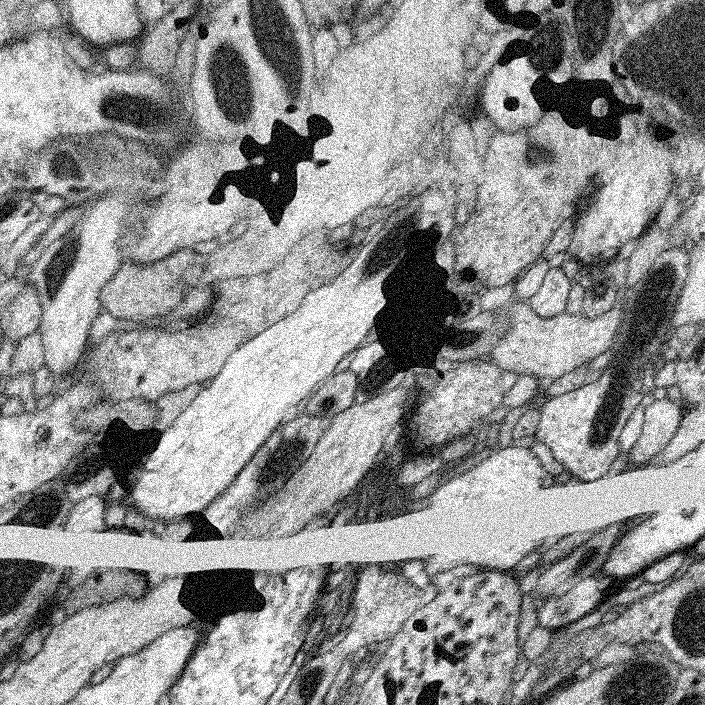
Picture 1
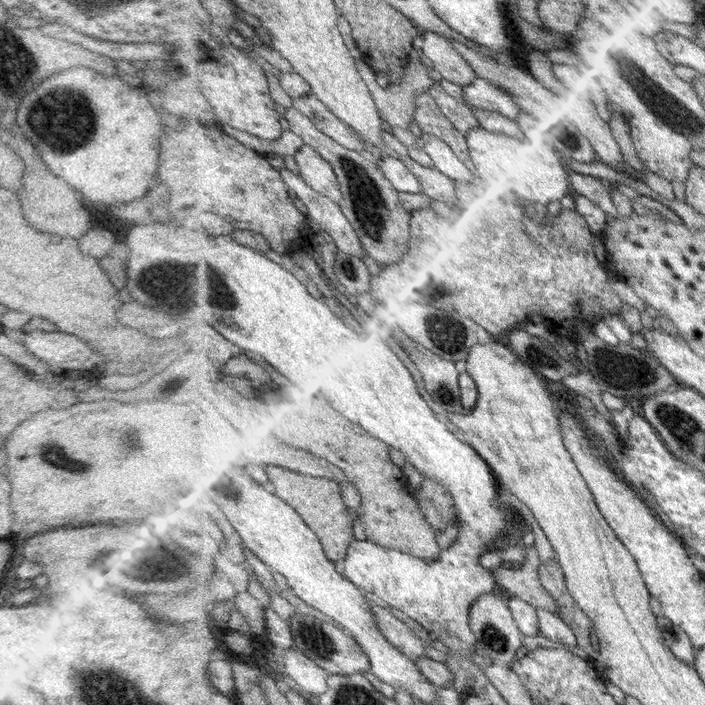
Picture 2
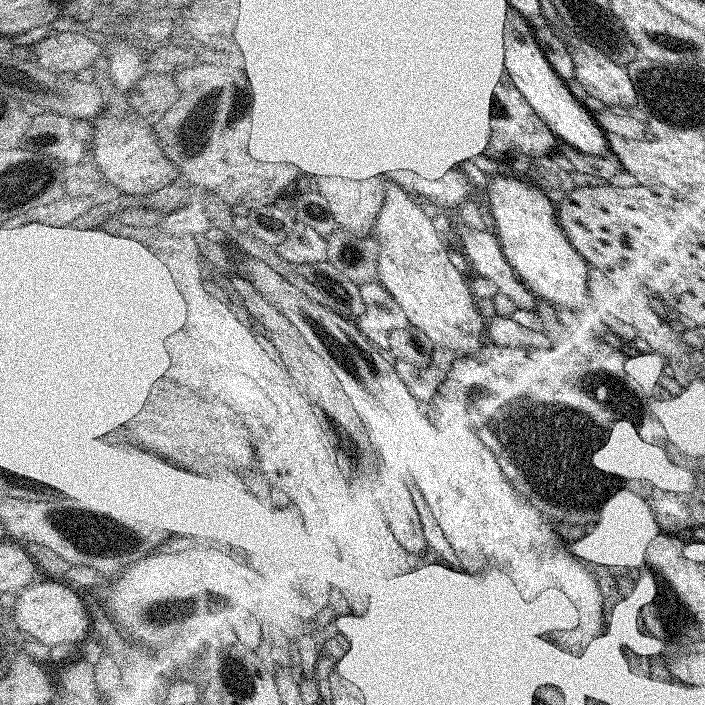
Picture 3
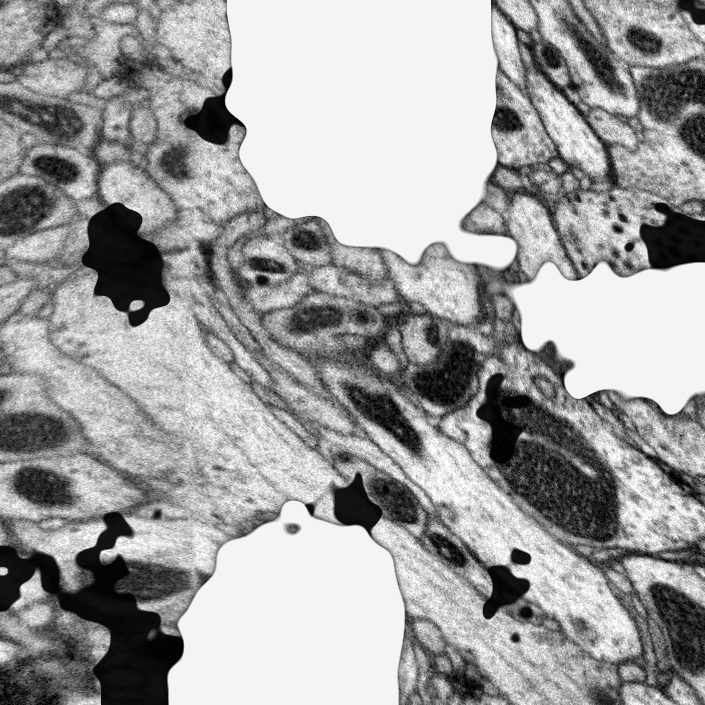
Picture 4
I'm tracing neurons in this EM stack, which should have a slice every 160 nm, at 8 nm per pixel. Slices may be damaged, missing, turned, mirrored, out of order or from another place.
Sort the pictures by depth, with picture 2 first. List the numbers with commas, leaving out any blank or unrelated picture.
2, 1, 3, 4

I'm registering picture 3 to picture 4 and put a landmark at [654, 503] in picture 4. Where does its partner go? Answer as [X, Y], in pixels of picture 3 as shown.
[673, 453]

